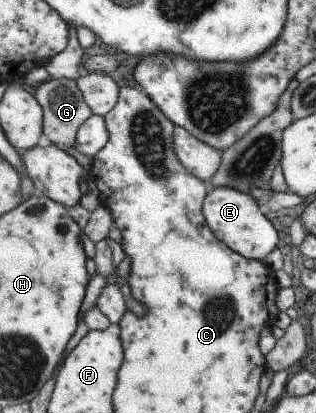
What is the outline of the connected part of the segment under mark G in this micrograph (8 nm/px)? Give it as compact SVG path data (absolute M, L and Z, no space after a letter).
M61 78L43 82L37 87L36 98L42 103L46 111L46 136L49 137L54 144L61 146L63 150L76 148L79 132L82 130L82 127L95 116L95 112L83 96L83 90L78 80Z

